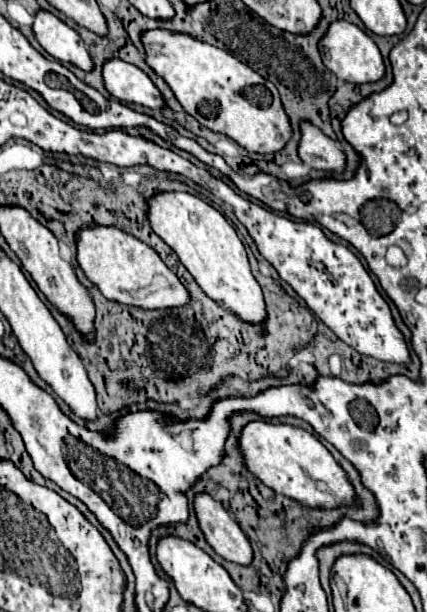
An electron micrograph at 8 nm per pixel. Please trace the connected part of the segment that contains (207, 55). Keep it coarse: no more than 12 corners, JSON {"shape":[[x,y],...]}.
{"shape":[[165,29],[147,65],[203,127],[251,153],[293,135],[277,87]]}

